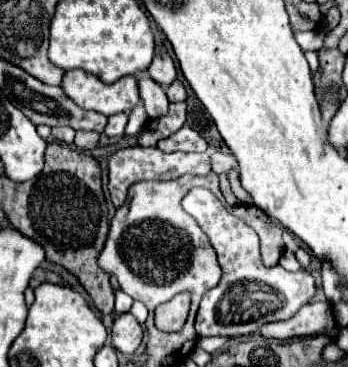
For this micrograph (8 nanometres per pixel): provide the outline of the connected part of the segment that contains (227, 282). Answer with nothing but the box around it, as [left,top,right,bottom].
[183,188,315,336]

